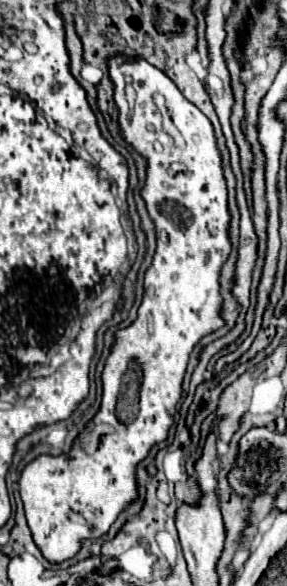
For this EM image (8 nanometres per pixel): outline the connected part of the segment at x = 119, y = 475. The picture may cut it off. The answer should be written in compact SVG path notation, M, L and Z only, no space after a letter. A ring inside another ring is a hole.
M121 54L121 56L125 56L123 64L113 62L113 68L117 68L117 74L121 72L129 74L131 86L135 90L143 90L143 100L151 100L147 104L143 102L141 110L133 106L133 112L131 112L129 102L123 100L125 90L121 90L121 82L117 82L117 74L111 74L111 82L115 84L115 96L119 106L119 120L117 120L119 132L123 140L131 144L135 152L139 152L147 160L147 176L145 176L145 186L141 188L141 198L145 200L147 212L155 224L157 250L151 266L145 272L145 280L143 280L145 294L137 310L137 320L131 322L127 328L119 328L115 332L115 342L111 346L111 352L107 356L107 362L101 374L103 398L93 420L109 424L113 430L99 438L99 446L93 452L81 452L79 446L73 446L69 452L59 456L41 454L33 462L29 462L21 472L19 494L25 504L27 524L33 532L35 544L39 546L39 550L49 562L63 562L67 558L73 558L79 552L81 538L99 538L101 534L105 534L109 526L115 522L115 518L119 516L119 512L131 500L137 498L135 472L133 472L135 464L147 456L153 444L163 442L167 438L167 430L173 424L175 404L181 398L181 380L185 374L189 354L201 336L223 326L223 320L217 314L221 304L217 278L219 278L219 268L231 250L231 244L227 236L227 224L229 224L227 186L221 170L221 156L215 146L213 126L199 108L195 108L179 94L175 86L175 100L171 98L167 100L167 110L171 114L171 122L179 132L179 136L173 138L169 132L161 128L161 120L157 120L157 138L149 138L149 122L145 122L145 106L157 108L153 104L153 94L157 92L157 68L143 58L133 58L127 54ZM73 512L79 514L85 522L71 522L69 514Z

